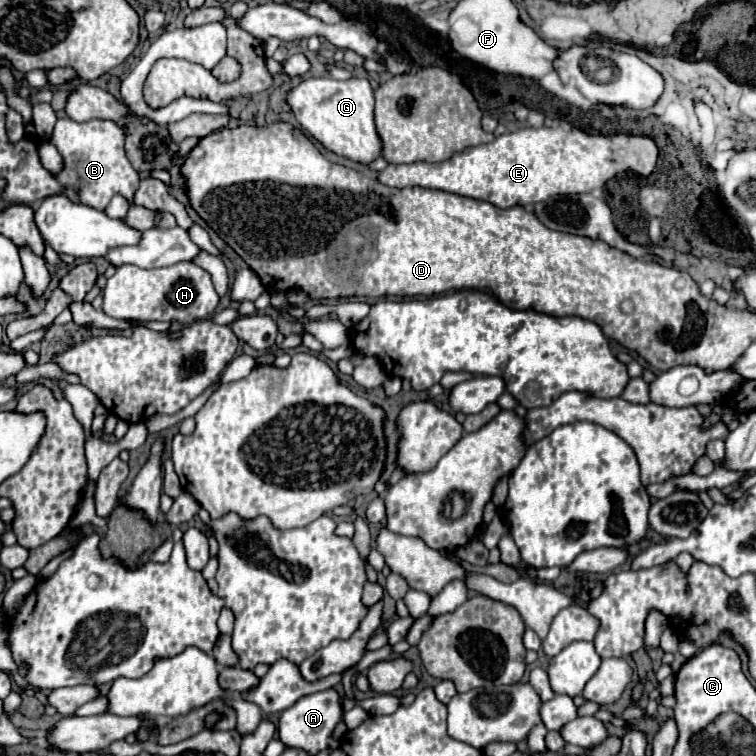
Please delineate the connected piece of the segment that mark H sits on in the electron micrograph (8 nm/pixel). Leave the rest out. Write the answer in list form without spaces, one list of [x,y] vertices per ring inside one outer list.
[[[190,261],[174,263],[160,269],[140,269],[134,265],[122,265],[106,281],[102,291],[102,311],[114,319],[138,319],[138,321],[178,321],[190,325],[200,319],[208,319],[216,305],[218,293],[210,275]]]

